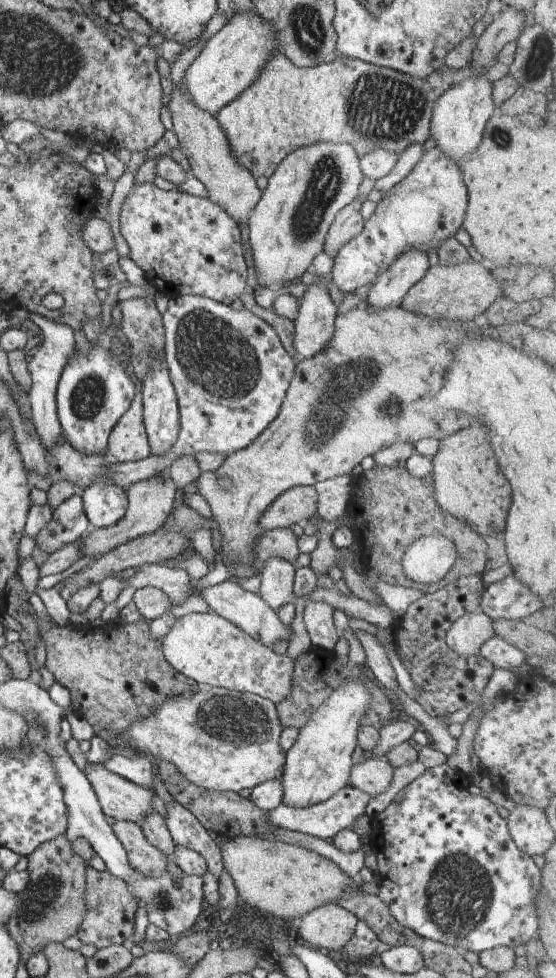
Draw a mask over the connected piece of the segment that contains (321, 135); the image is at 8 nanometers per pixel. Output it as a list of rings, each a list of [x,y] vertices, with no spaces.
[[[279,50],[272,60],[266,62],[266,68],[258,80],[236,100],[223,106],[215,117],[238,162],[246,166],[246,170],[250,170],[255,179],[270,178],[276,167],[291,152],[317,142],[350,142],[359,159],[364,158],[368,152],[374,152],[376,148],[384,148],[400,156],[412,144],[424,145],[431,136],[429,128],[434,104],[452,84],[454,78],[450,70],[448,78],[444,78],[444,72],[440,69],[426,78],[416,78],[392,68],[340,54],[332,62],[298,68]]]

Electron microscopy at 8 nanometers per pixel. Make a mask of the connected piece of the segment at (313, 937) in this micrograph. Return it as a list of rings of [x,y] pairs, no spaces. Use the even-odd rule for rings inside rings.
[[[327,903],[297,921],[297,940],[334,954],[351,940],[359,920],[341,905]]]

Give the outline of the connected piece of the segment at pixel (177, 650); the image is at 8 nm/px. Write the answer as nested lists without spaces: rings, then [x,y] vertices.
[[[211,610],[179,618],[163,638],[162,650],[174,670],[198,684],[202,682],[239,693],[252,693],[274,704],[298,693],[292,685],[294,660],[286,653],[280,656],[270,646],[254,640],[236,624]]]

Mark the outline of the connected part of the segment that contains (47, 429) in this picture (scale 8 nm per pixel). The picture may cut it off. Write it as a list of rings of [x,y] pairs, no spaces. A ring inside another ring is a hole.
[[[34,312],[29,313],[29,319],[38,325],[42,331],[43,340],[38,348],[31,353],[32,360],[28,363],[28,370],[32,380],[32,386],[27,393],[32,405],[30,406],[32,409],[31,422],[44,447],[48,450],[50,447],[55,446],[63,432],[57,416],[57,386],[67,359],[75,351],[74,330],[66,324],[58,324]]]

